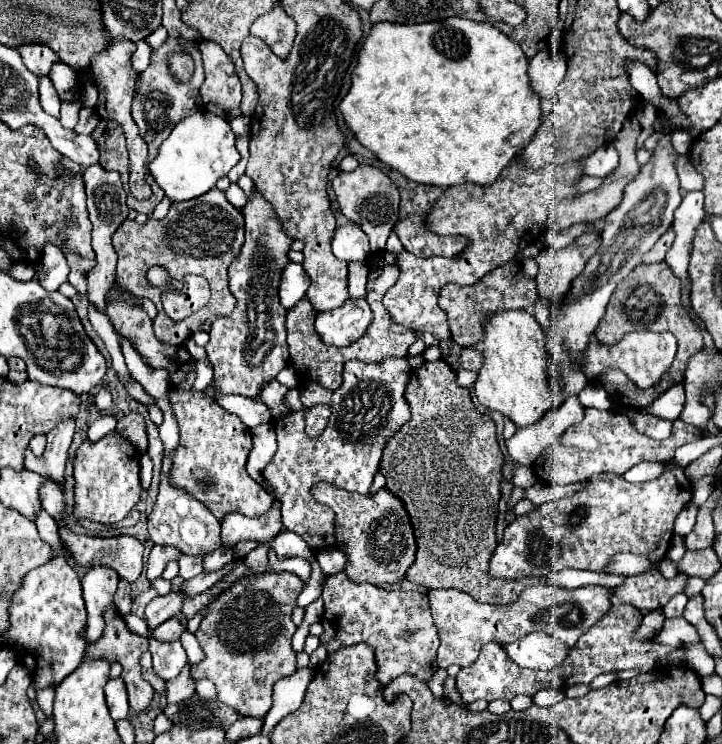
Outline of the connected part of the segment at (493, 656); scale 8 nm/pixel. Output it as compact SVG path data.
M486 643L478 655L478 659L460 669L456 675L456 687L462 693L462 701L464 703L472 703L478 699L486 699L486 701L494 701L494 699L504 699L504 701L512 701L516 695L524 693L524 695L534 695L536 691L551 686L551 678L547 671L530 671L530 669L522 669L518 665L514 665L508 657L502 645L498 643Z

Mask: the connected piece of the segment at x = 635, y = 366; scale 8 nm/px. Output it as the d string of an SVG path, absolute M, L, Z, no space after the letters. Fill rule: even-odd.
M630 332L626 334L620 342L612 347L604 347L596 341L592 341L588 345L588 351L584 355L584 369L586 369L586 377L590 381L596 381L600 377L600 373L608 367L618 367L620 371L624 371L638 387L652 387L660 381L662 371L666 371L676 355L676 337L672 337L672 333L643 333Z

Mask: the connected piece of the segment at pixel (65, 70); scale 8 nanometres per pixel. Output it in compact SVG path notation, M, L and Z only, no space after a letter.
M60 61L54 63L54 69L50 73L50 79L56 87L56 93L62 103L80 101L80 81L76 77L76 71L68 65L62 65Z

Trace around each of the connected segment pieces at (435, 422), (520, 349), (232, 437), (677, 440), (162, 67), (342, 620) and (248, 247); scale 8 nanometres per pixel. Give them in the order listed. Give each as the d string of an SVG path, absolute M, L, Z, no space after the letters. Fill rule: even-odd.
M446 361L422 363L410 369L410 379L404 391L406 403L410 407L410 421L402 425L382 449L382 459L378 471L384 473L386 485L392 495L396 495L406 511L410 513L410 523L414 527L414 537L418 543L416 559L406 571L406 579L424 589L456 589L464 591L480 603L512 603L518 599L522 589L538 583L536 577L524 577L518 581L492 579L488 573L490 557L496 549L496 515L500 499L500 469L502 453L498 449L496 425L492 417L478 413L472 405L470 391L456 383L456 373Z
M528 309L498 311L486 317L484 337L474 345L484 359L478 371L474 393L478 401L504 417L512 419L516 427L528 427L540 421L548 409L562 403L562 391L554 389L546 381L546 343L544 331Z
M170 389L168 399L180 429L180 443L172 451L170 485L190 493L196 501L208 507L218 521L224 521L224 517L234 511L246 517L266 513L266 509L270 509L270 497L244 469L252 449L248 427L206 393L194 389Z
M586 409L584 421L570 427L558 441L554 441L548 449L544 449L544 453L540 455L536 465L540 465L548 473L552 483L568 485L568 483L590 479L598 473L622 475L630 467L634 467L642 461L660 461L660 463L668 461L674 457L674 451L678 447L682 447L684 443L696 441L700 437L702 437L702 431L698 427L676 419L672 435L664 441L656 441L656 439L650 439L650 437L638 433L636 427L632 425L632 421L622 413Z
M168 37L164 41L164 45L160 49L156 49L150 57L150 65L146 67L146 71L142 71L138 75L138 81L136 81L136 95L134 95L134 101L132 101L132 119L136 121L138 129L140 129L140 135L144 137L144 141L148 143L148 153L150 153L150 159L156 157L158 153L158 147L160 143L172 133L172 129L176 127L176 123L180 123L184 117L196 113L202 105L200 105L200 95L198 95L198 89L204 81L204 67L202 67L202 55L198 51L198 45L196 43L180 43L178 39L174 37ZM172 51L186 51L192 55L192 59L196 61L196 71L194 71L194 77L188 81L188 83L176 83L174 77L170 75L168 71L168 65L166 65L166 57L172 53Z
M338 573L338 575L330 575L326 577L326 585L324 585L324 615L322 615L322 625L324 625L324 633L320 637L320 641L326 645L328 651L340 649L340 647L348 647L354 643L368 643L376 649L376 663L378 663L378 681L382 681L384 685L388 685L394 677L398 675L414 675L422 681L428 681L434 671L438 669L438 665L434 665L436 661L436 649L438 649L438 631L436 625L432 623L432 615L430 615L430 605L428 605L428 595L426 593L418 593L418 591L386 591L382 588L368 585L368 583L354 583L348 579L346 573Z
M256 191L254 199L244 207L246 241L240 257L228 267L230 291L236 297L236 307L228 317L222 317L210 325L210 341L206 343L206 355L214 367L214 387L218 393L242 395L254 399L266 383L288 363L286 345L286 309L278 305L278 269L288 263L286 251L292 241L282 233L282 225L274 217L270 203L262 201Z

